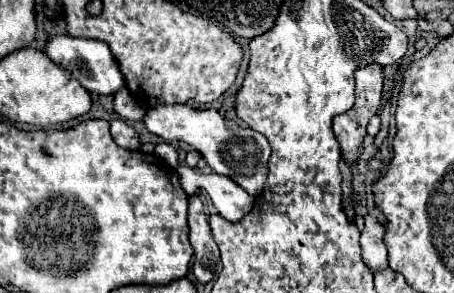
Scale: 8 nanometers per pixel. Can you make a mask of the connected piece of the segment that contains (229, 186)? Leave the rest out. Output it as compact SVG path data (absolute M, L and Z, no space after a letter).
M186 165L178 166L176 171L186 194L189 196L191 188L204 188L210 194L210 198L222 218L226 218L230 222L238 222L252 210L252 196L248 192L244 192L230 178L224 178L214 172L201 175Z

